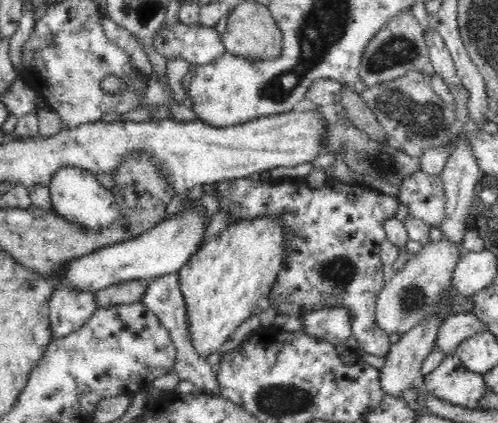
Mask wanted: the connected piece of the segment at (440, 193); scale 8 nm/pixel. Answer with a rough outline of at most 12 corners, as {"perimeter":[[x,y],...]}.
{"perimeter":[[422,169],[398,187],[411,218],[439,230],[445,218],[440,175]]}

